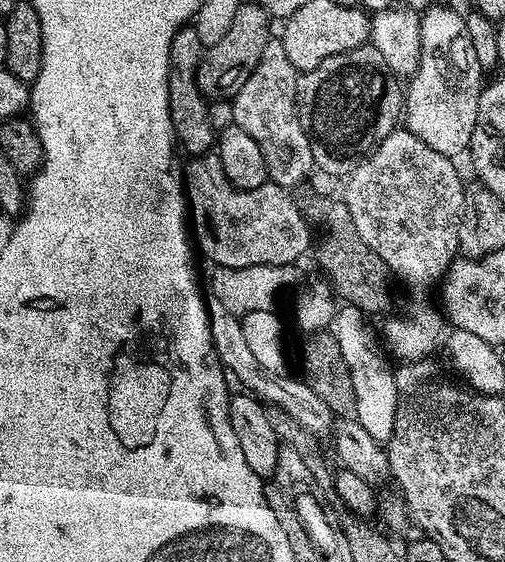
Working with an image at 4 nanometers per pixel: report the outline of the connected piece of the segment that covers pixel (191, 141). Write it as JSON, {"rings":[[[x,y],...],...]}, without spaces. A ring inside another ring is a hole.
{"rings":[[[184,25],[171,42],[171,70],[167,77],[167,101],[171,110],[171,129],[174,138],[191,154],[191,157],[203,157],[207,150],[217,143],[217,127],[211,124],[211,115],[207,112],[208,101],[196,83],[196,71],[201,58],[201,44],[194,26]]]}

